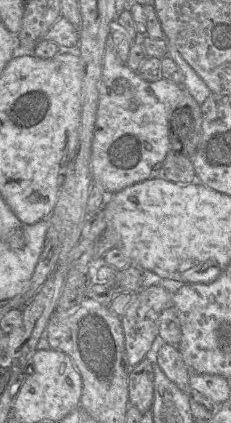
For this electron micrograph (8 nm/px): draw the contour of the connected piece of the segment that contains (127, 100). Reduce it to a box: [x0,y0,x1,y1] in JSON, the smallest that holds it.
[91,35,183,196]

